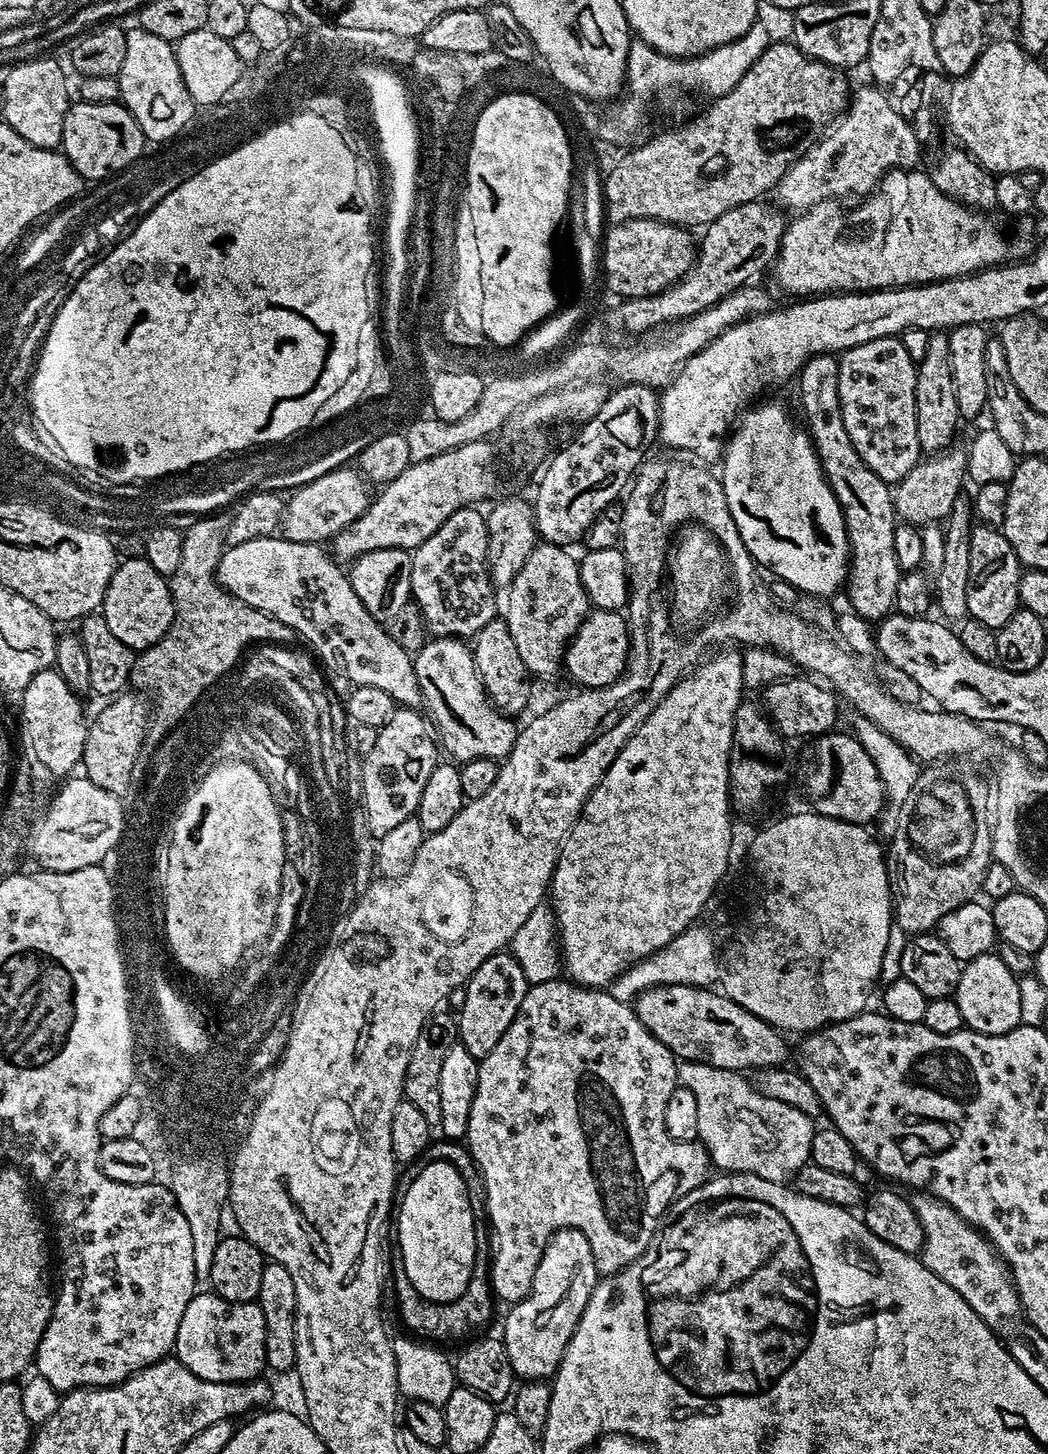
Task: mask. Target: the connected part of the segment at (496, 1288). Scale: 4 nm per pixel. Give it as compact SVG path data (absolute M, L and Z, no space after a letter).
M564 978L547 980L541 984L533 984L528 993L522 998L518 1006L518 1014L514 1022L502 1034L498 1046L490 1050L480 1060L478 1070L478 1086L476 1097L470 1106L470 1126L466 1137L466 1147L471 1154L480 1176L484 1180L484 1200L488 1204L488 1220L492 1223L492 1244L490 1243L490 1279L492 1281L492 1294L497 1301L505 1300L505 1305L517 1304L524 1300L532 1289L534 1270L538 1270L538 1262L544 1253L544 1247L550 1242L555 1232L563 1228L576 1228L590 1242L594 1250L596 1271L600 1274L615 1274L632 1263L642 1255L652 1244L662 1221L665 1219L664 1211L672 1203L689 1196L710 1178L714 1165L712 1157L708 1155L707 1148L696 1140L678 1142L666 1134L664 1111L670 1094L678 1086L678 1061L666 1045L658 1042L654 1034L642 1026L636 1019L636 1013L619 1000L619 995L611 996L611 991L594 988L581 988Z

